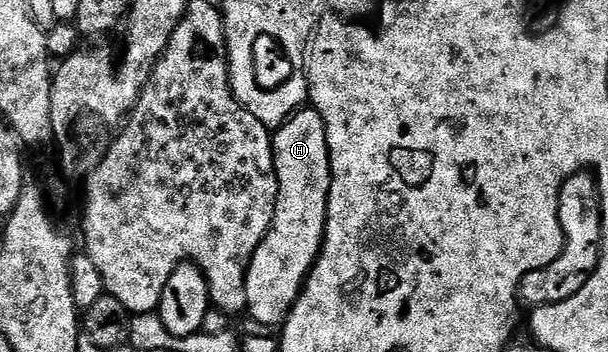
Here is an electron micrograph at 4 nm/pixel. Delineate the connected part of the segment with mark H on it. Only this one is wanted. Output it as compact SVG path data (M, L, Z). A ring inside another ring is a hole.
M312 107L298 109L296 113L285 122L281 128L272 134L273 138L273 162L275 163L275 175L277 176L277 202L275 203L275 215L263 243L255 251L255 255L249 260L249 270L245 276L247 287L247 303L245 304L248 316L253 316L261 325L284 325L317 256L321 253L321 245L325 241L325 221L327 207L329 206L329 188L333 182L331 175L331 159L329 158L329 144L325 134L323 119Z

